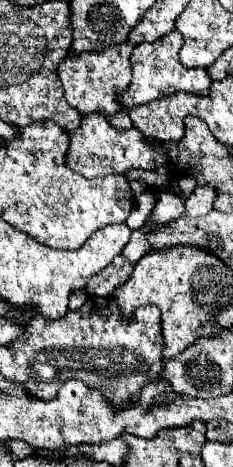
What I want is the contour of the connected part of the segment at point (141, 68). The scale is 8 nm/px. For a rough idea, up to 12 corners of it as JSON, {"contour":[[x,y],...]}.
{"contour":[[175,29],[131,53],[125,109],[177,91],[209,95],[207,69],[183,67]]}

